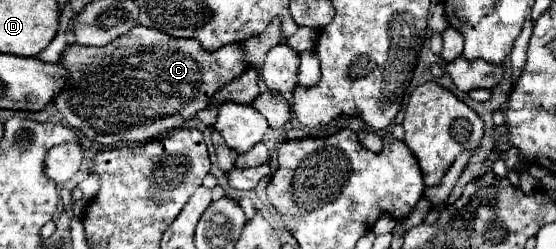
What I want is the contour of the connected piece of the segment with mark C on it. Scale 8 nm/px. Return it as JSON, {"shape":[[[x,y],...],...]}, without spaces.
{"shape":[[[135,26],[127,34],[115,38],[105,46],[67,46],[61,56],[61,64],[69,70],[65,90],[55,98],[57,110],[65,116],[71,128],[81,130],[89,140],[111,146],[117,142],[145,144],[157,136],[177,130],[185,120],[193,118],[199,110],[207,108],[213,94],[241,76],[247,70],[245,52],[239,44],[227,44],[215,52],[203,50],[193,38],[173,38],[153,28]]]}

